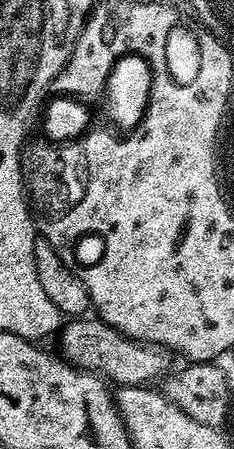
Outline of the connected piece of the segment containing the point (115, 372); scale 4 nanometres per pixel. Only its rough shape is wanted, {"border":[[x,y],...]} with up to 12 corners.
{"border":[[98,317],[63,330],[67,358],[123,386],[169,380],[175,356]]}

